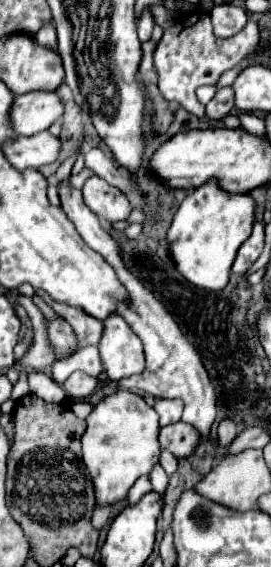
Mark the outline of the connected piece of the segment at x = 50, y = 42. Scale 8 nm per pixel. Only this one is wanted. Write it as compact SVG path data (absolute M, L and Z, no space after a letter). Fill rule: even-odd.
M48 23L48 27L42 27L42 29L36 33L34 39L38 41L38 45L44 45L44 47L48 47L48 49L52 49L52 51L58 51L58 49L56 49L56 31L54 31L54 25L52 25L52 23Z

